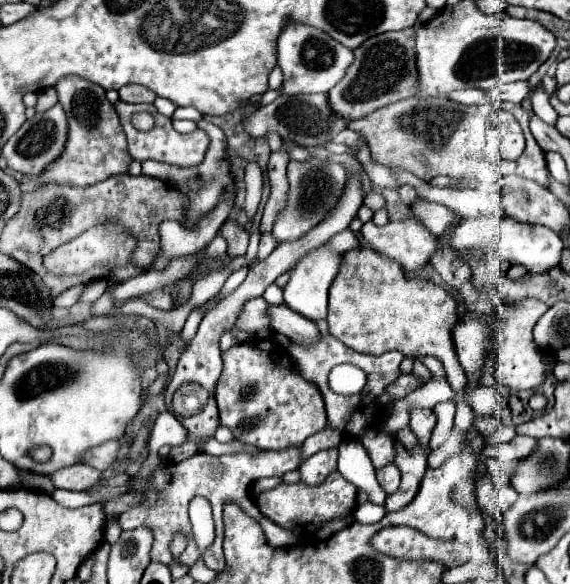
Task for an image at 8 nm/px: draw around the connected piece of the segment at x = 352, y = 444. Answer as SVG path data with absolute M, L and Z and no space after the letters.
M345 439L339 445L339 467L337 469L349 483L365 491L369 495L369 501L379 503L379 505L385 503L385 491L377 483L375 467L361 443L353 439Z

